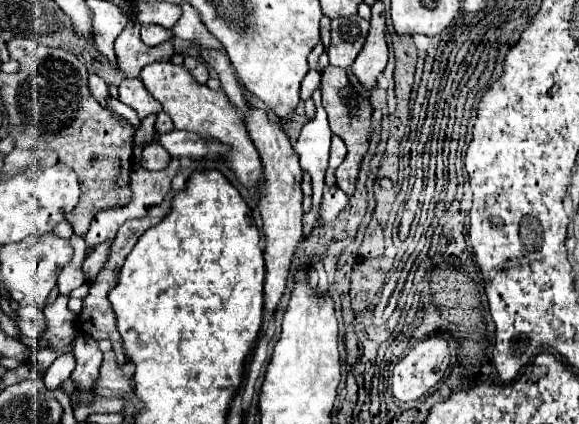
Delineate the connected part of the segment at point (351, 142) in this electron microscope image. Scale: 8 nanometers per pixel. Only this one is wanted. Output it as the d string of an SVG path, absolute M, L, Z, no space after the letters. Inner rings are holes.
M329 65L325 69L325 73L321 75L321 91L323 91L323 109L327 111L331 133L341 137L345 141L345 147L347 147L347 155L335 171L337 187L341 187L351 197L353 191L355 191L355 179L357 179L357 173L359 173L359 165L361 165L361 161L367 153L367 147L369 147L369 125L371 125L373 109L371 109L367 99L357 97L353 93L345 69L337 69L337 67Z

